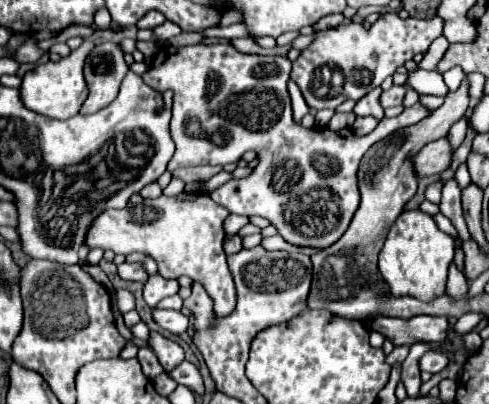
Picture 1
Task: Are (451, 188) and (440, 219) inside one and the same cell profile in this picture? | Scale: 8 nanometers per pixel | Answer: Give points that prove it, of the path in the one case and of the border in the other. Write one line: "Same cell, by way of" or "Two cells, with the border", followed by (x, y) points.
Two cells, with the border (440, 213), (444, 214), (456, 227), (460, 240)

